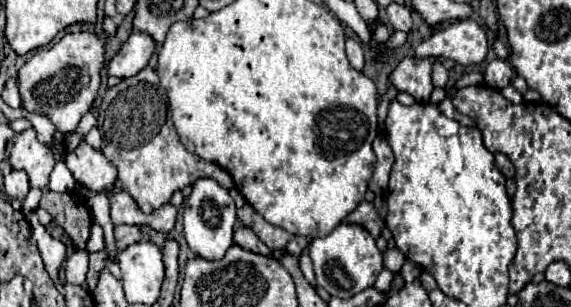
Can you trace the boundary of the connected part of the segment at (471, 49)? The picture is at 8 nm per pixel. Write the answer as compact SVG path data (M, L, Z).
M472 19L450 23L442 31L434 31L430 39L416 47L416 59L426 57L448 57L464 67L478 65L488 53L486 33Z

